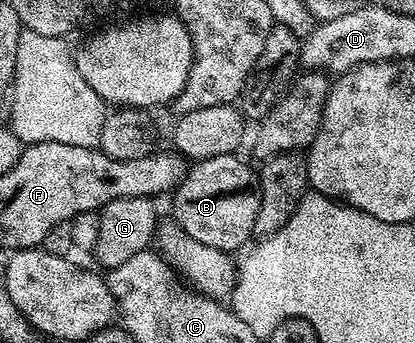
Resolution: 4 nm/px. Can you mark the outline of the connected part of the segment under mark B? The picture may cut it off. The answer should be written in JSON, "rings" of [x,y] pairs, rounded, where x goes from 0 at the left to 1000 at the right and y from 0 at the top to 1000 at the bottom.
{"rings":[[[569,449],[516,455],[467,472],[451,496],[436,536],[417,557],[419,653],[443,671],[458,694],[492,708],[499,720],[518,720],[537,735],[566,738],[598,697],[607,694],[617,650],[619,615],[627,609],[622,525],[612,496]]]}

